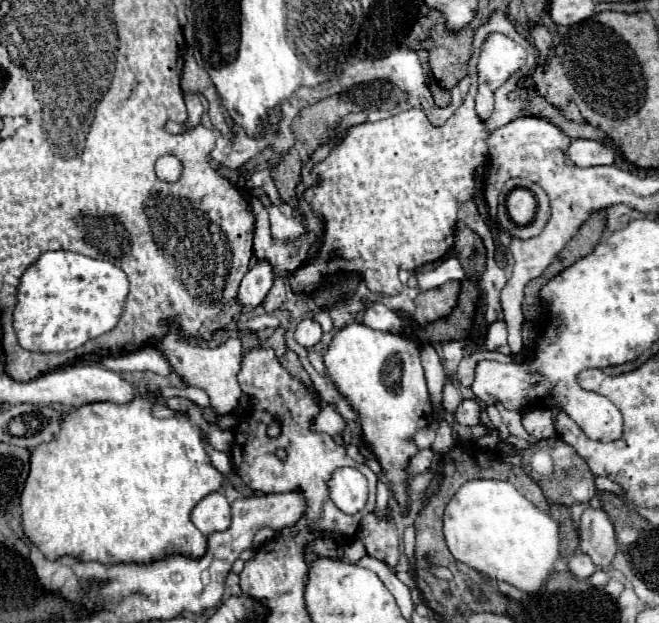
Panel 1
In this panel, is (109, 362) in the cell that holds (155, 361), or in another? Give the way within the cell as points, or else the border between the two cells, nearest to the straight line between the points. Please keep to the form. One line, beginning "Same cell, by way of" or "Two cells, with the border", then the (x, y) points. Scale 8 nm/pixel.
Same cell, by way of (132, 364)

